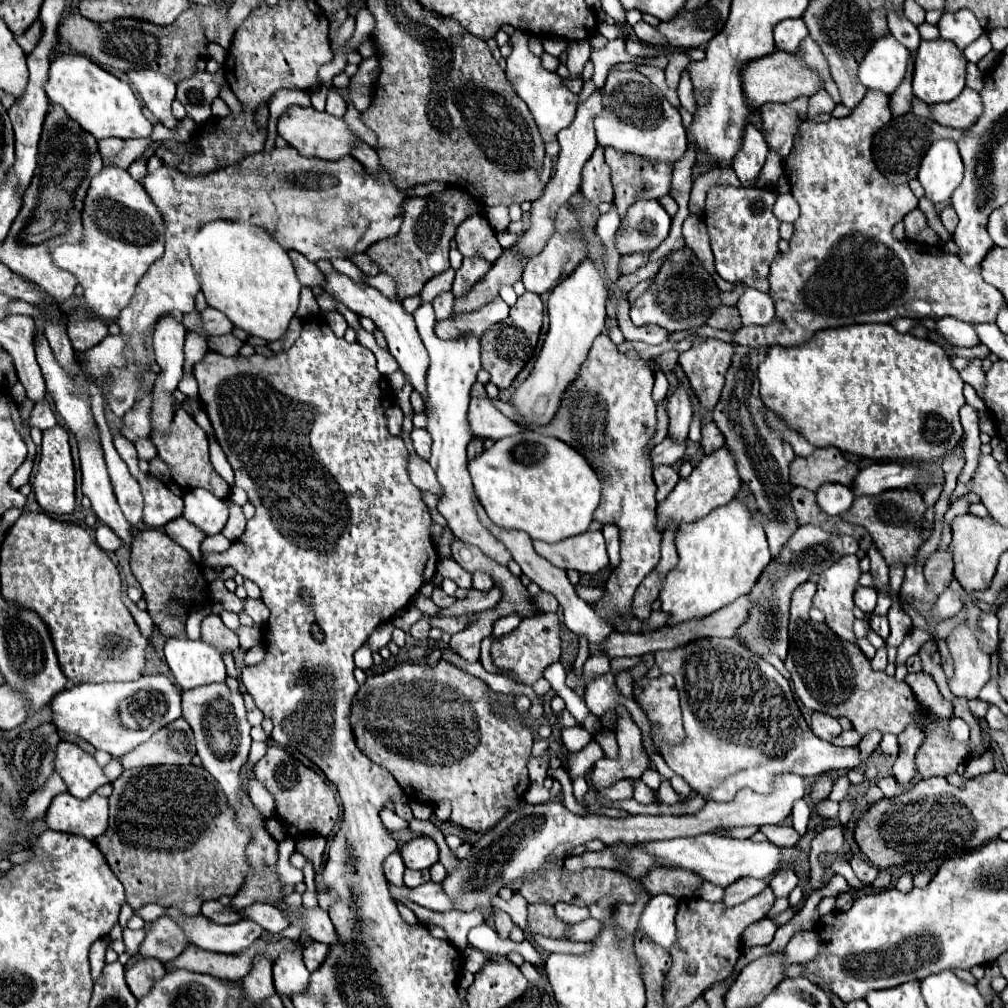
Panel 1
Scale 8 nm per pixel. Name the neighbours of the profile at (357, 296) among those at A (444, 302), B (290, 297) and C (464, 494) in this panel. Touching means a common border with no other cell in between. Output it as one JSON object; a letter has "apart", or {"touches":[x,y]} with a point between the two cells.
{"A":"apart","B":"apart","C":{"touches":[428,358]}}

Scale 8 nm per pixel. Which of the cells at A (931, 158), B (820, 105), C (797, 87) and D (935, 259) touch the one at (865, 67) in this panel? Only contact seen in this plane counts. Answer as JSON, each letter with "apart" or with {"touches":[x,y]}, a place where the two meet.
{"A":"apart","B":"apart","C":"apart","D":{"touches":[879,91]}}

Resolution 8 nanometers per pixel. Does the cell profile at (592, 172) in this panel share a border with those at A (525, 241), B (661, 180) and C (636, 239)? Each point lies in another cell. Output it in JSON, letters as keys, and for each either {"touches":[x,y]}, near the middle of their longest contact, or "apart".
{"A":{"touches":[583,167]},"B":{"touches":[610,174]},"C":"apart"}

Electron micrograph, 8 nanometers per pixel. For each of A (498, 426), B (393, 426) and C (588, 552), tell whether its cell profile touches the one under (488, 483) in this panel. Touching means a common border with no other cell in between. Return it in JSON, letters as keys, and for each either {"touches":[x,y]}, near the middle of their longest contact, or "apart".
{"A":{"touches":[507,436]},"B":"apart","C":{"touches":[561,539]}}

